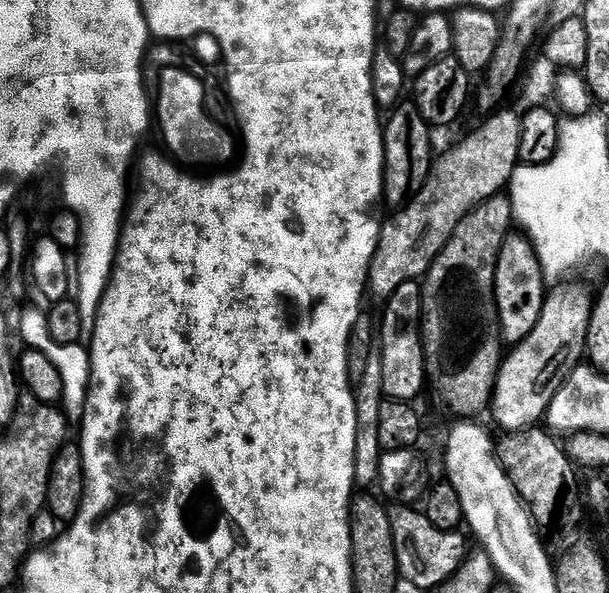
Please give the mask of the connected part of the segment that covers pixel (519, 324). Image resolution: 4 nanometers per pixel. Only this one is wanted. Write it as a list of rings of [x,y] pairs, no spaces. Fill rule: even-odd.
[[[508,234],[503,240],[499,264],[495,267],[495,304],[499,310],[499,329],[507,345],[520,343],[529,337],[529,333],[533,333],[533,325],[537,325],[541,317],[543,302],[547,300],[549,290],[548,284],[543,284],[545,272],[539,264],[535,247],[526,234],[515,234]]]

